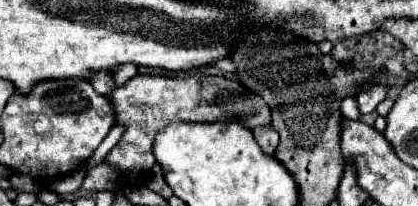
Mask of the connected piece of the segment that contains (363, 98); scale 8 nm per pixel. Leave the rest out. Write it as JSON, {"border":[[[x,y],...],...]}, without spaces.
{"border":[[[374,85],[374,87],[370,87],[368,91],[366,91],[366,89],[358,91],[356,103],[358,103],[360,113],[362,113],[362,115],[372,113],[372,111],[376,109],[376,105],[386,97],[386,91],[388,91],[386,85]]]}

